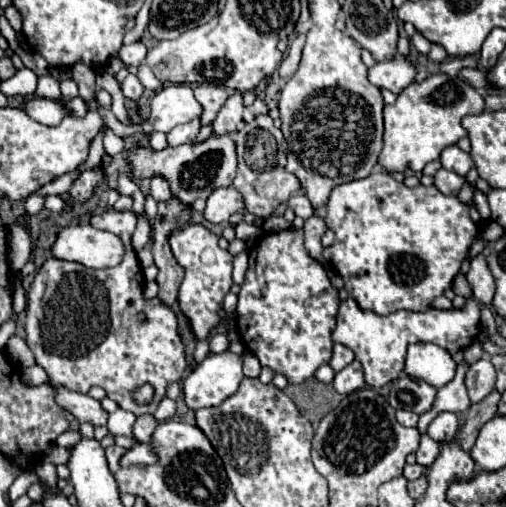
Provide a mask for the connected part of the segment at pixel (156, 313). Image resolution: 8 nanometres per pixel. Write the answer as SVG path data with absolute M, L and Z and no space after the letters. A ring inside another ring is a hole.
M102 212L90 216L90 222L100 222L100 228L110 230L118 228L116 234L122 238L126 246L124 260L106 270L92 270L80 264L64 262L64 260L46 260L38 270L30 292L28 292L28 306L26 306L26 342L30 344L36 362L48 372L52 386L64 386L74 392L88 392L92 386L100 386L106 390L108 398L114 400L120 408L134 412L136 416L154 414L160 400L166 396L166 386L170 382L178 382L186 372L186 356L184 346L178 336L178 322L172 308L166 308L158 298L146 300L144 298L144 274L138 262L138 256L132 248L132 234L136 228L136 214L134 212ZM144 312L144 320L138 320L138 314ZM142 384L150 384L154 388L154 396L150 404L136 404L134 390Z

